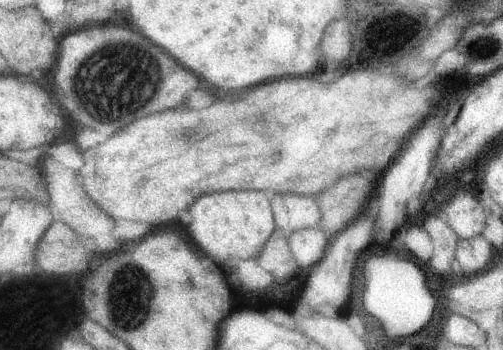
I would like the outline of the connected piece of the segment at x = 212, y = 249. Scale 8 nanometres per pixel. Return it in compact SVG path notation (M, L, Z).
M227 191L205 195L197 199L189 211L193 213L193 223L187 227L187 231L215 263L259 259L269 239L273 239L275 229L279 229L277 219L273 217L271 201L261 191Z

